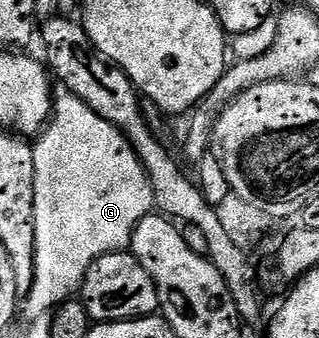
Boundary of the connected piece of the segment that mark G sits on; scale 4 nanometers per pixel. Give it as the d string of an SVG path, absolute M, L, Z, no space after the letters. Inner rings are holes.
M62 92L52 102L52 117L34 147L34 187L36 188L36 264L32 288L24 296L26 318L51 313L81 291L88 268L102 255L125 251L132 232L144 215L155 209L146 169L140 164L130 141L108 120L96 116L84 100Z

